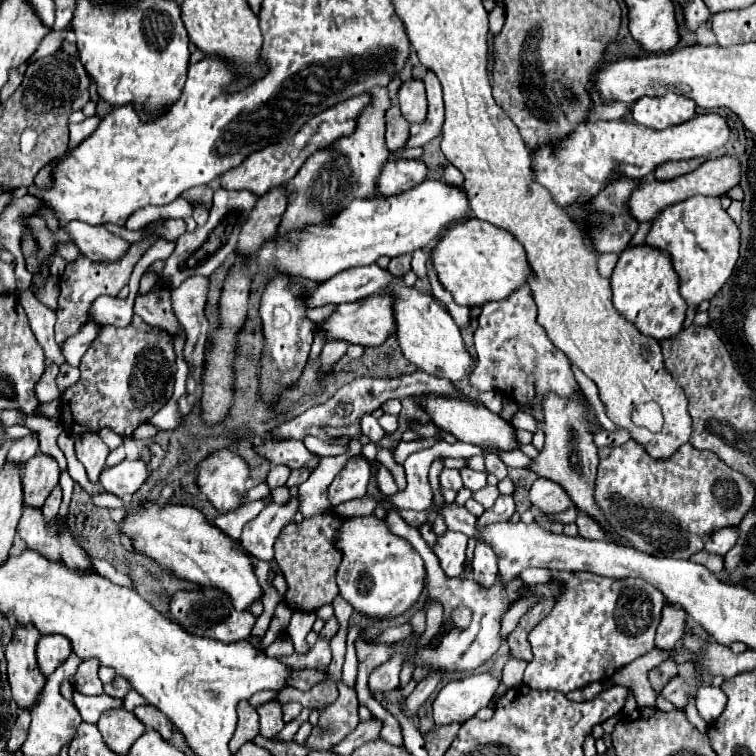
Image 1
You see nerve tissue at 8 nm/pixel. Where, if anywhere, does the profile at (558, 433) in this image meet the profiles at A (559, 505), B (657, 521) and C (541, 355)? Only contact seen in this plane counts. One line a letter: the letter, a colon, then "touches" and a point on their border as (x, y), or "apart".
A: touches (560, 487)
B: touches (596, 500)
C: touches (556, 395)

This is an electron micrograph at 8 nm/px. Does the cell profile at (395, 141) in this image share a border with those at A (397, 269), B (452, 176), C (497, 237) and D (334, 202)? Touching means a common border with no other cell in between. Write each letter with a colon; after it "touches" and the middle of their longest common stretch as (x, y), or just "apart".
A: apart
B: apart
C: apart
D: touches (385, 127)

